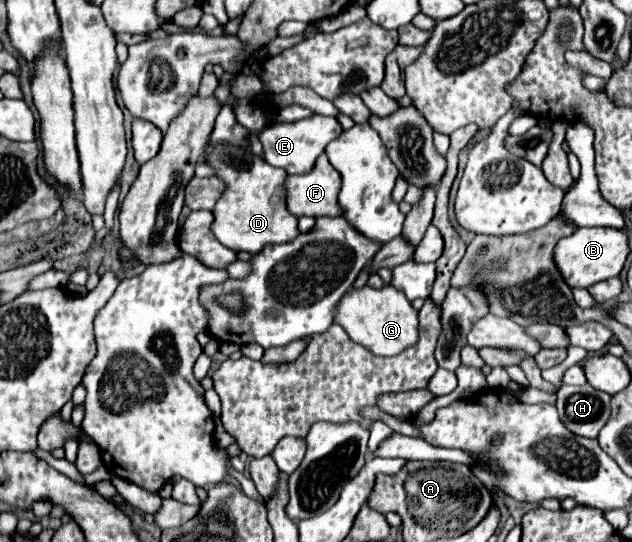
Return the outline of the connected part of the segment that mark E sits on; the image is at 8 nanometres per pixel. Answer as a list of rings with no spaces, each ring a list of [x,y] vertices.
[[[314,115],[308,119],[300,119],[294,123],[274,123],[266,127],[258,137],[264,145],[264,161],[270,163],[272,167],[282,167],[290,175],[294,173],[308,173],[316,159],[324,153],[326,145],[336,139],[336,135],[342,133],[342,125],[334,117],[324,117],[324,115]]]

